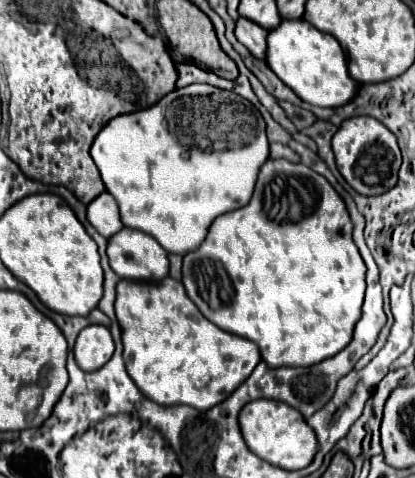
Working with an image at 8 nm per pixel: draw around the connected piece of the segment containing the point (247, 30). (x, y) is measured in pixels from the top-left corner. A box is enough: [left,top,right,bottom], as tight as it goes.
[235,18,267,60]

